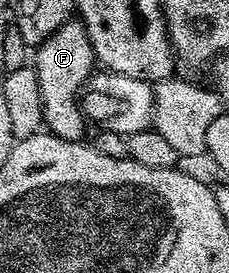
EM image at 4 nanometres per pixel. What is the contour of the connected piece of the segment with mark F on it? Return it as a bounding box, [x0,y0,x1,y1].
[33,19,96,141]

